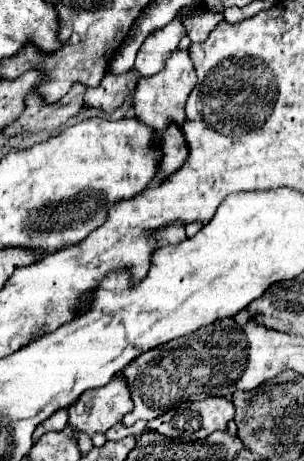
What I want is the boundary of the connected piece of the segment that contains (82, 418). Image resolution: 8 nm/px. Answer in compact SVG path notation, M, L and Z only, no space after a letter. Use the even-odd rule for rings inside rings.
M117 376L113 384L85 392L81 400L69 408L69 426L93 436L95 432L107 432L131 410L133 400L127 380Z

